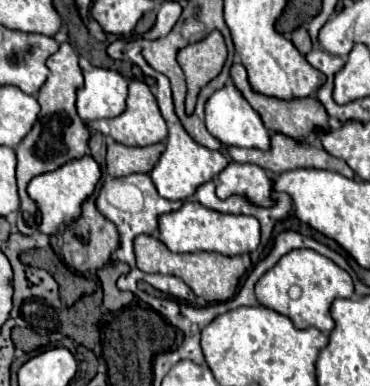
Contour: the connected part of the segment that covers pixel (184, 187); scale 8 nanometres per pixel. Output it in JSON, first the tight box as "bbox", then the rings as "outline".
{"bbox":[108,39,228,201],"outline":[[[118,39],[114,41],[110,47],[108,47],[108,55],[112,59],[122,59],[122,61],[132,61],[136,63],[144,75],[152,77],[158,81],[158,91],[156,91],[156,101],[160,105],[160,111],[162,111],[162,117],[168,125],[168,137],[166,137],[166,151],[160,155],[158,163],[152,167],[152,171],[148,173],[152,183],[156,185],[160,197],[164,199],[170,199],[170,201],[178,201],[178,199],[186,199],[190,197],[198,185],[210,181],[214,175],[218,175],[226,165],[228,165],[228,157],[222,155],[220,151],[212,151],[200,143],[196,143],[188,133],[186,129],[182,127],[180,119],[176,117],[174,113],[174,103],[172,103],[172,93],[170,93],[170,83],[168,83],[168,77],[154,71],[146,61],[144,57],[140,55],[140,49],[136,49],[136,39]]]}

